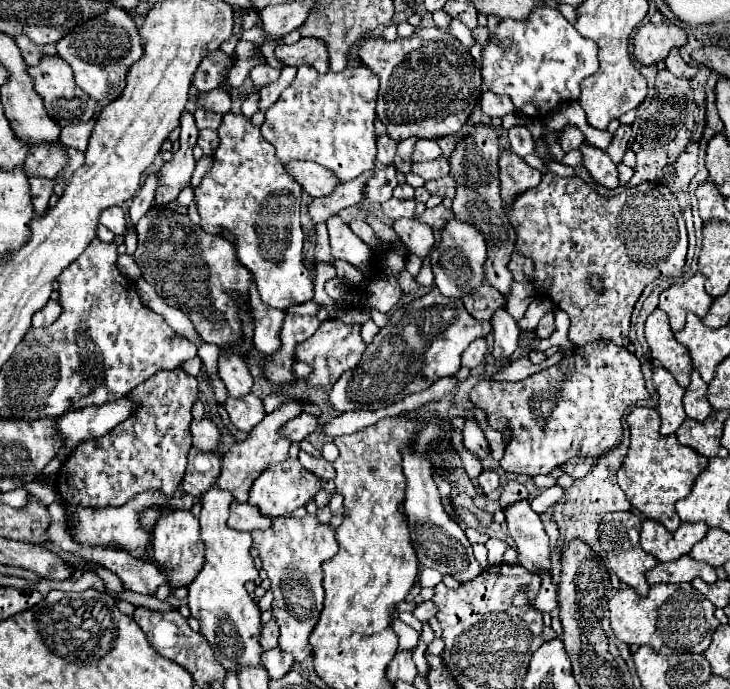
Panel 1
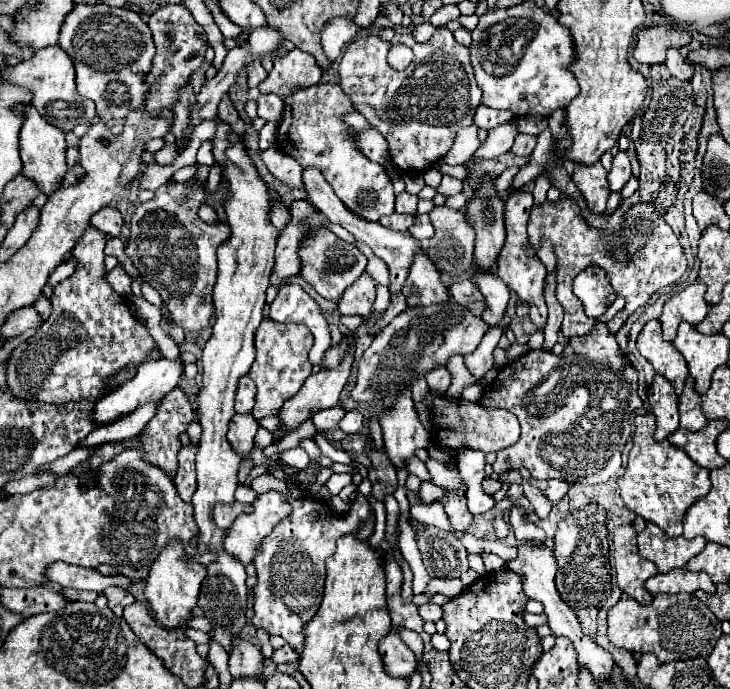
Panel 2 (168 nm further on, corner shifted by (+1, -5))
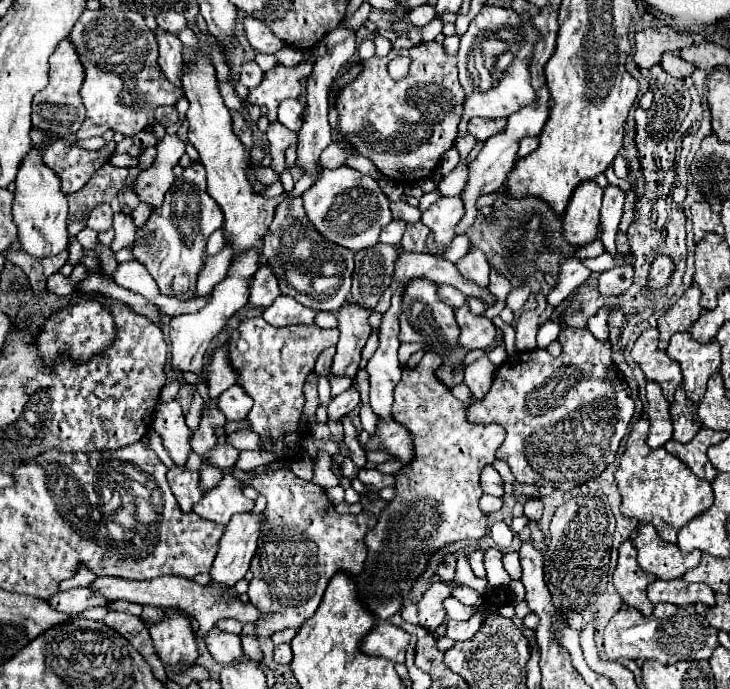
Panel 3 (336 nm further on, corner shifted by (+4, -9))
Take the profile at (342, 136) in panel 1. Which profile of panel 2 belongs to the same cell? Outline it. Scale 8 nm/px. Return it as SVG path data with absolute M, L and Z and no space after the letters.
M320 83L312 89L300 89L300 93L286 97L284 103L286 109L280 121L280 133L286 137L278 137L278 149L282 153L296 153L296 161L302 167L316 165L340 201L354 215L366 221L380 221L382 215L394 213L394 189L384 167L372 163L354 147L354 137L348 135L352 129L342 123L342 115L354 109L348 95L340 93L340 85Z

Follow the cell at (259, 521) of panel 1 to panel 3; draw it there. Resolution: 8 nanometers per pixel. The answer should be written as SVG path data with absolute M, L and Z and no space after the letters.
M225 475L223 477L223 481L217 485L217 489L213 489L213 491L209 491L209 493L205 493L203 495L203 499L193 507L193 511L197 513L197 515L201 515L203 519L209 519L209 521L215 521L215 523L227 523L227 519L231 517L229 513L227 513L227 507L239 507L239 511L250 512L253 509L253 500L252 508L250 509L250 501L247 501L245 497L243 497L243 493L241 493L241 485L239 485L239 481L233 477L233 475Z

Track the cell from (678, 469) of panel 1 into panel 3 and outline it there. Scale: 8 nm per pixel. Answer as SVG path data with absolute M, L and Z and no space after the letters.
M641 417L633 431L629 433L625 453L621 455L615 481L621 495L621 513L627 517L635 517L641 523L649 523L657 529L663 541L675 543L677 531L689 523L693 517L707 511L713 503L713 491L709 481L701 481L693 475L693 471L679 459L661 449L649 449L647 445L649 419Z

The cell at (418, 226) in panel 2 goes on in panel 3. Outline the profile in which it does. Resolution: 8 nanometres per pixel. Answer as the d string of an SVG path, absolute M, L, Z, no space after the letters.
M421 221L409 223L409 225L407 225L407 231L405 231L405 235L403 235L401 247L407 249L407 251L415 251L415 253L425 251L425 249L427 249L427 247L425 247L425 241L427 241L429 233L431 233L429 227L425 227Z

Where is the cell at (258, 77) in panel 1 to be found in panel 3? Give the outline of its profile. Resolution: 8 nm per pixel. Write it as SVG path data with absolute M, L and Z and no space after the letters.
M255 61L243 63L241 83L243 83L247 89L253 89L253 87L257 87L261 81L263 81L263 71L259 69L259 65L257 65Z

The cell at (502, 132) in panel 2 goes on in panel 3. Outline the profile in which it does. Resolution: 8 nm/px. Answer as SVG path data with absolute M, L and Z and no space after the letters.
M449 197L445 201L433 203L421 217L421 221L433 231L433 239L437 245L437 255L443 255L443 251L451 245L455 233L455 227L459 225L461 217L465 213L461 197Z

